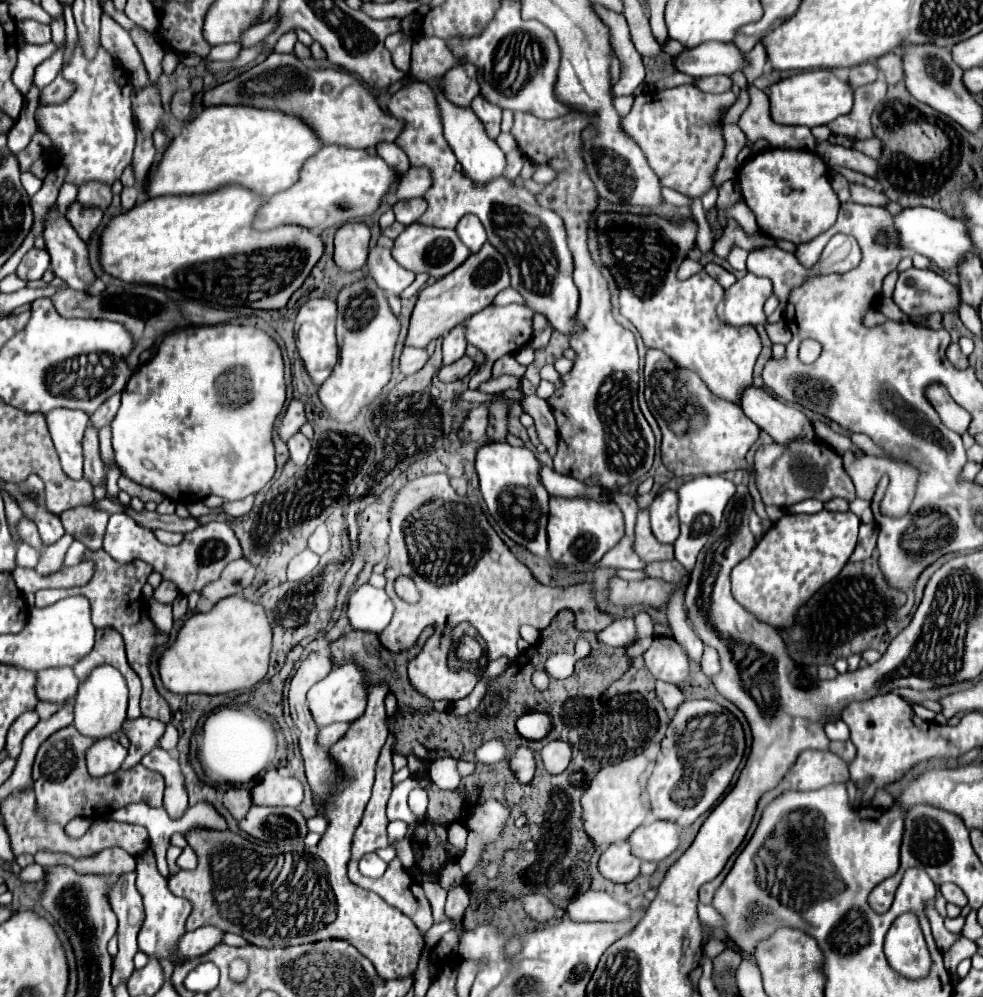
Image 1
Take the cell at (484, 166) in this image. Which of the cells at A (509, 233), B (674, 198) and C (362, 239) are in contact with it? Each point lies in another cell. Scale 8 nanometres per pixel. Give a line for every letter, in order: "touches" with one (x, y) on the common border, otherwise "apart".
A: touches (440, 122)
B: apart
C: apart

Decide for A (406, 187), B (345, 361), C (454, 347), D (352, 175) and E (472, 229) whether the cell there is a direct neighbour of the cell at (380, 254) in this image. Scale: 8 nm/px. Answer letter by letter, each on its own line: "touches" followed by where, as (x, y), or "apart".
A: apart
B: touches (375, 282)
C: apart
D: apart
E: apart

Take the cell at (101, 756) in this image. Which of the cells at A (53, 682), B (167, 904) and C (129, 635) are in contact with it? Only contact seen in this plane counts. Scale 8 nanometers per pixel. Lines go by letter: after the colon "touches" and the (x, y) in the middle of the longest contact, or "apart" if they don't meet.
A: apart
B: apart
C: apart

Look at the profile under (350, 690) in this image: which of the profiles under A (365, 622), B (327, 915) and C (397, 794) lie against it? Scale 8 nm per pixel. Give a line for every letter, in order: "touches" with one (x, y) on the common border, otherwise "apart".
A: apart
B: touches (364, 705)
C: apart

